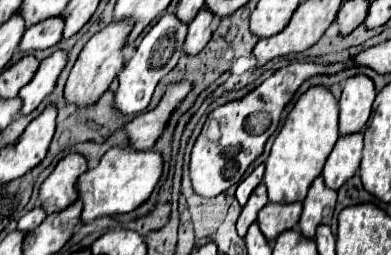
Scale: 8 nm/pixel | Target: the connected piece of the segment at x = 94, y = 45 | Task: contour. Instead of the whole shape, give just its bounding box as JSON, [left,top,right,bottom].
[65,19,133,107]

